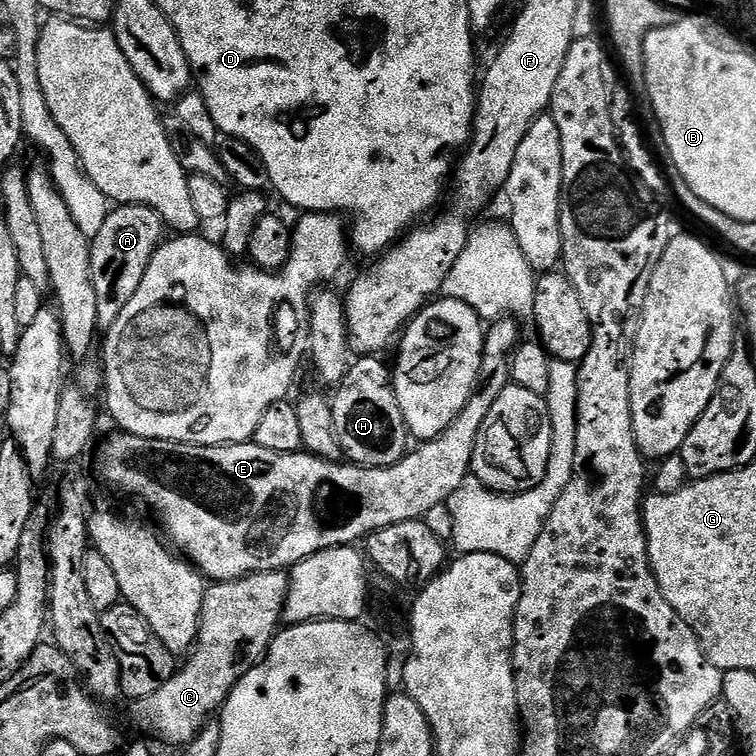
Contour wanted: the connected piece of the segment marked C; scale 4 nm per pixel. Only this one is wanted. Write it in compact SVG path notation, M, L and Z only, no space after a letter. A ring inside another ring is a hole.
M262 570L237 580L217 580L209 583L204 590L196 643L192 645L192 651L187 653L185 659L188 661L185 664L183 661L182 667L172 675L170 682L166 682L166 686L162 686L162 690L154 690L154 694L146 694L146 698L131 705L132 716L136 719L137 726L144 731L141 733L169 746L183 746L191 742L198 730L202 730L202 726L224 707L240 679L250 674L250 670L254 670L254 666L258 666L264 659L284 619L289 590L288 572L284 570Z

